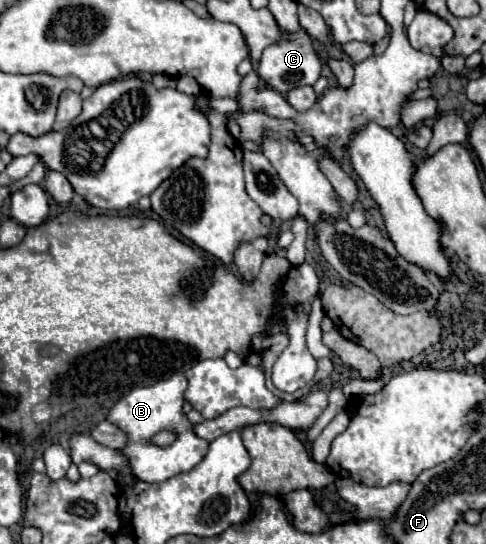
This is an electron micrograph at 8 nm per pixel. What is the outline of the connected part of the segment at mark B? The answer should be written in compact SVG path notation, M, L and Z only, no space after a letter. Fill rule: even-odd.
M172 374L170 378L158 380L152 386L138 386L130 390L108 410L108 420L114 426L120 426L120 430L124 430L128 436L128 442L120 452L128 460L128 468L134 474L134 478L142 482L164 482L180 472L192 470L208 452L208 442L196 436L194 424L182 410L186 388L188 388L186 376ZM162 430L168 430L176 436L176 440L170 446L152 444L152 436L156 436Z

